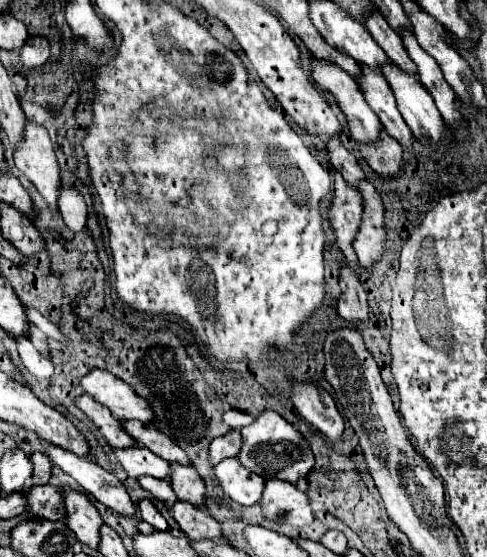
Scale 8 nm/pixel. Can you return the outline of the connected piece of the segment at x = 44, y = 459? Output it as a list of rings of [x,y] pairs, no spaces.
[[[31,453],[31,463],[33,463],[33,477],[31,483],[33,485],[45,485],[51,479],[51,461],[45,453]]]

